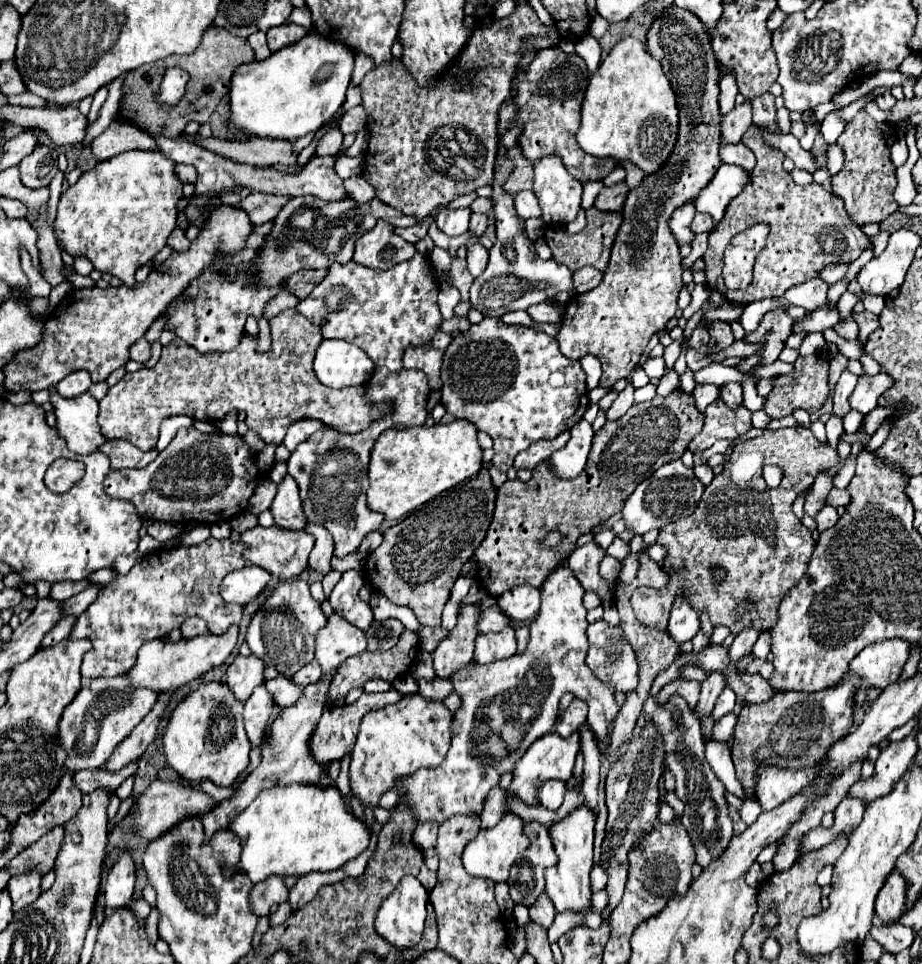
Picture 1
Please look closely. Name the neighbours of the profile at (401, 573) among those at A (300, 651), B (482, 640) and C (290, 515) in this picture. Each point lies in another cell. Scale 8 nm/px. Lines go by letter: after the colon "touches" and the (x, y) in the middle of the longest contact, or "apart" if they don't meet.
A: apart
B: apart
C: apart

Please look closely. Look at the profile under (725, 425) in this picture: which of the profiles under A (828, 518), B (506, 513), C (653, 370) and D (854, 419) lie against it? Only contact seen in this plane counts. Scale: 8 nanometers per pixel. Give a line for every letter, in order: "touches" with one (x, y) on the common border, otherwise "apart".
A: apart
B: touches (698, 432)
C: apart
D: apart

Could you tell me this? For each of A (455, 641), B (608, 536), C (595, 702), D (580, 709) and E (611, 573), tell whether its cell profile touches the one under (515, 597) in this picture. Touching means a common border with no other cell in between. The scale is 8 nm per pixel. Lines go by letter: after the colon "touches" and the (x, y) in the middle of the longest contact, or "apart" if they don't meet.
A: apart
B: apart
C: touches (540, 604)
D: apart
E: apart

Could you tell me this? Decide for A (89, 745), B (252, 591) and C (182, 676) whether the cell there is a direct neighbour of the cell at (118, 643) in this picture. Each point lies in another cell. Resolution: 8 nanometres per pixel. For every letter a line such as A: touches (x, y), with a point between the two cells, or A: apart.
A: touches (107, 677)
B: touches (221, 583)
C: touches (138, 650)

